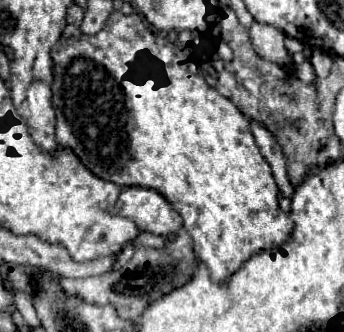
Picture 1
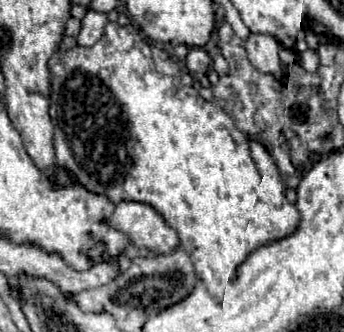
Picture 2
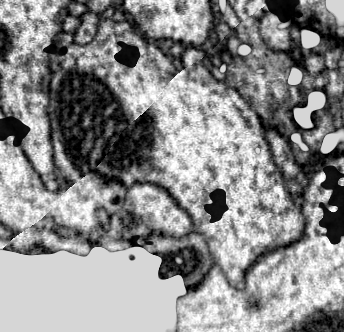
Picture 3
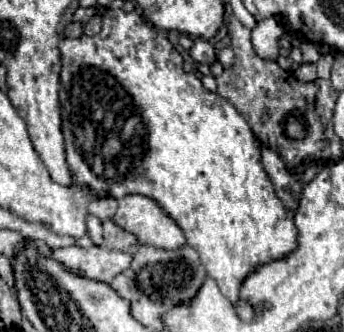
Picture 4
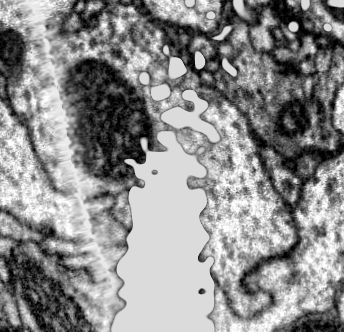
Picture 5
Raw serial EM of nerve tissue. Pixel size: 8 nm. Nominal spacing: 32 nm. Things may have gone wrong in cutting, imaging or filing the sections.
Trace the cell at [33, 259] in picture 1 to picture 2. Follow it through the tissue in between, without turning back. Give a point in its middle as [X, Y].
[0, 255]

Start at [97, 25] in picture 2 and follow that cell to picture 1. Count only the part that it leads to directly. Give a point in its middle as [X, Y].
[97, 10]

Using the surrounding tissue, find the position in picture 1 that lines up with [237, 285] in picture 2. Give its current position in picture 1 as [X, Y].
[233, 297]

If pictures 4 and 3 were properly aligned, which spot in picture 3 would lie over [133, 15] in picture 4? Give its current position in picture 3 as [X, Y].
[124, 24]

